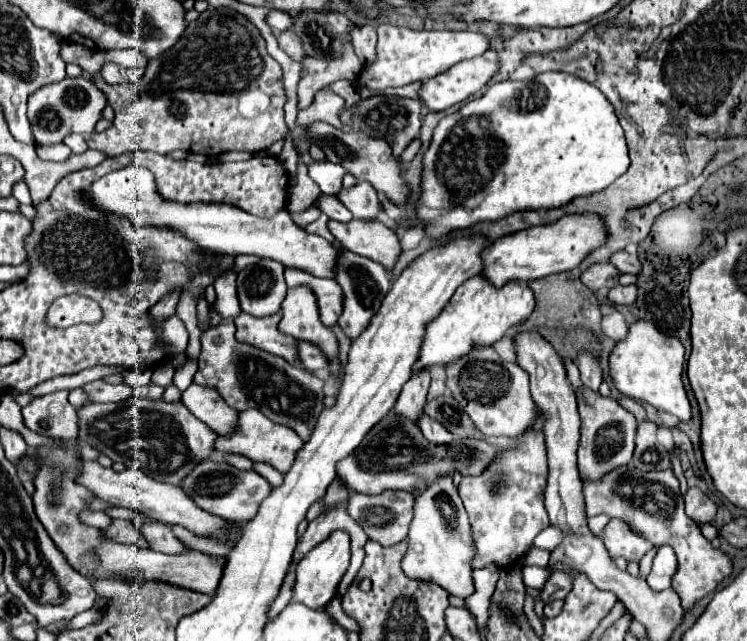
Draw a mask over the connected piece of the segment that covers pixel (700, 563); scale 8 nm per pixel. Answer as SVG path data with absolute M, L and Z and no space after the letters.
M625 466L607 474L603 482L585 482L583 494L589 518L597 514L619 518L651 544L669 544L675 550L679 570L673 576L671 588L679 594L683 608L691 608L697 600L713 592L725 576L731 574L731 560L721 550L713 548L711 542L701 534L699 526L687 518L679 482L671 468L663 472L639 472L633 466Z

